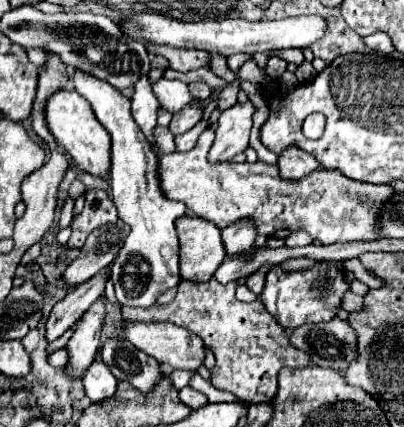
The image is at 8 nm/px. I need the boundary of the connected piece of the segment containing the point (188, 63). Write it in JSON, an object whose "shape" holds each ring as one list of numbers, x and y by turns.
{"shape":[[147,47,153,55,163,55,169,59,171,69,175,71,193,71,193,69,209,69,211,55,207,51,177,51,175,47]]}

